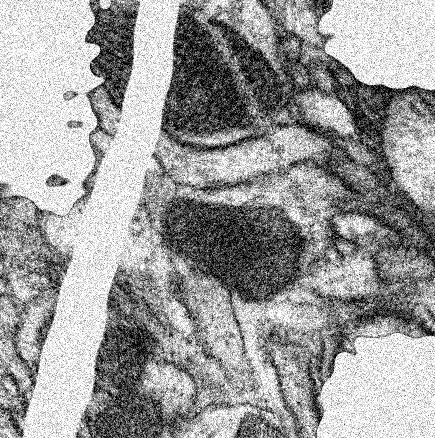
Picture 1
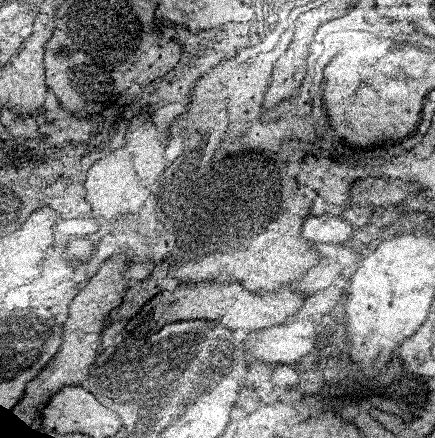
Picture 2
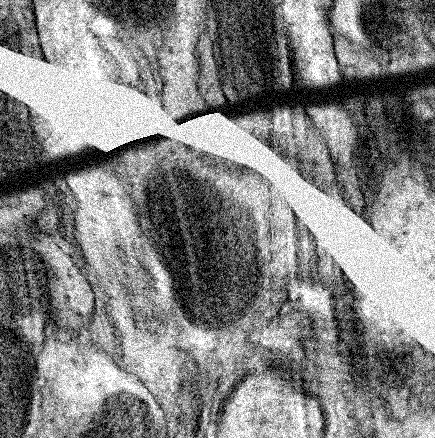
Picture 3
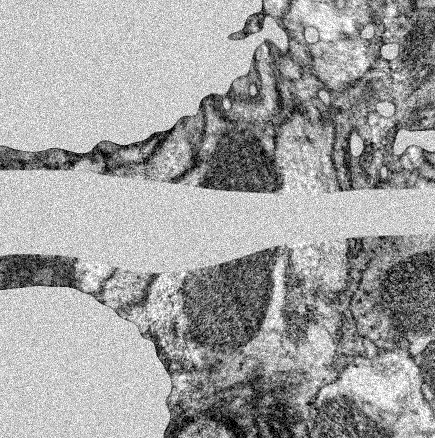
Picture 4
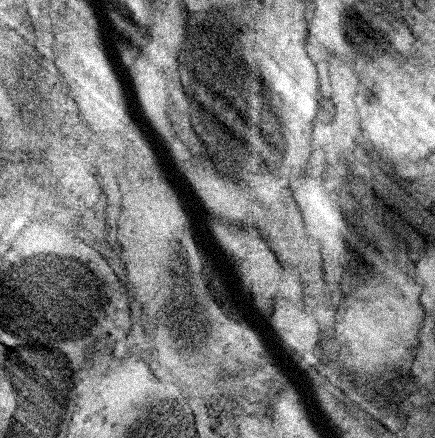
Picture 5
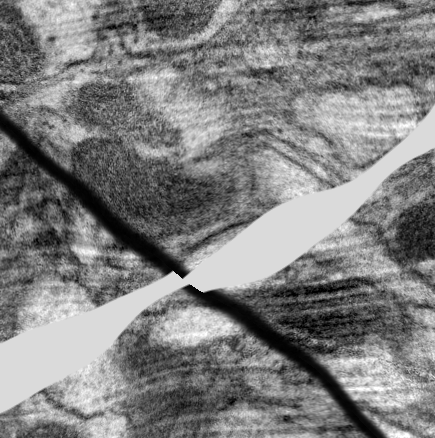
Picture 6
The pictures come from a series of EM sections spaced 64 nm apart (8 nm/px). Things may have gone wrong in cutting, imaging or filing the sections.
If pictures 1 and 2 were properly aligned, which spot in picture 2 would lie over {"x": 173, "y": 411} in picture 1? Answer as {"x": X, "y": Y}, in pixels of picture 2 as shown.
{"x": 148, "y": 42}

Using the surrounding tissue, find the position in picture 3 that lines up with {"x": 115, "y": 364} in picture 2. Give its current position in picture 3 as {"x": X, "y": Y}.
{"x": 223, "y": 4}

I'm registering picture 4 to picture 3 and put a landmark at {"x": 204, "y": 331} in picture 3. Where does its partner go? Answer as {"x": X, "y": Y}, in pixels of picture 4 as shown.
{"x": 247, "y": 339}

